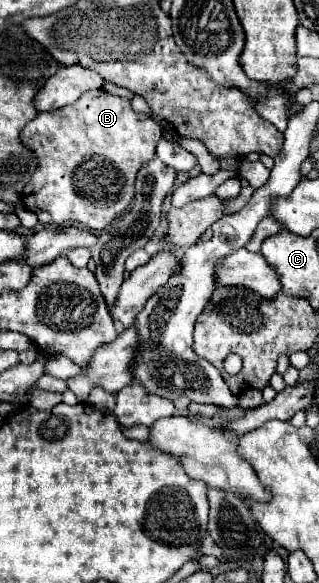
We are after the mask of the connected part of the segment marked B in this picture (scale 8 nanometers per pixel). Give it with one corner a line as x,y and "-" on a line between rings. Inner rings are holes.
90,90
70,106
52,112
40,112
24,126
20,134
22,142
38,154
38,170
32,174
20,200
38,216
40,224
64,224
72,220
92,230
104,230
128,208
134,196
136,174
144,162
154,158
160,136
162,134
156,120
134,112
130,100
112,96
106,90

